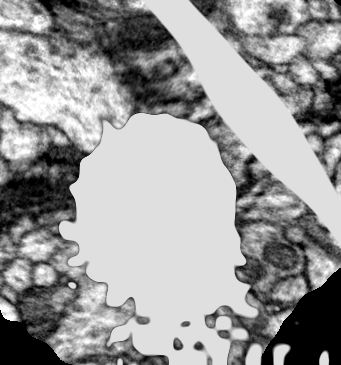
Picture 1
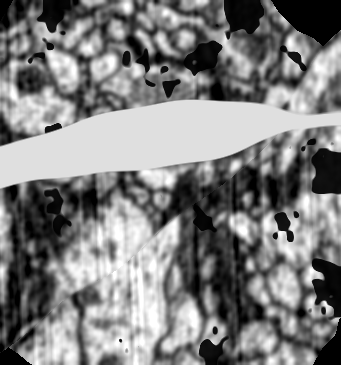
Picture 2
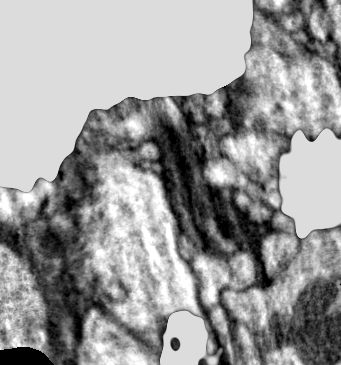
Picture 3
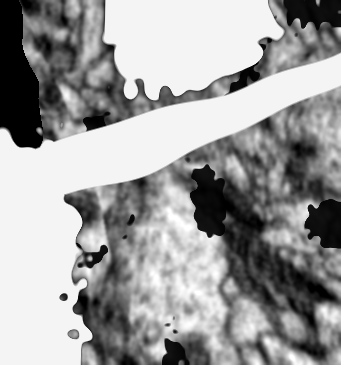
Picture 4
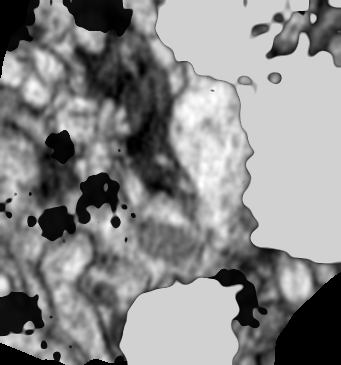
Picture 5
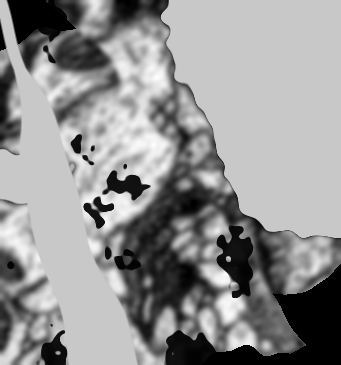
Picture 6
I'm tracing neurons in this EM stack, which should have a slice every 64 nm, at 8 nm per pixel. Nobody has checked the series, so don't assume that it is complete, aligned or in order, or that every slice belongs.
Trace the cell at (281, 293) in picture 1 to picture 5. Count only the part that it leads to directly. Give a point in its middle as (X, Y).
(77, 317)

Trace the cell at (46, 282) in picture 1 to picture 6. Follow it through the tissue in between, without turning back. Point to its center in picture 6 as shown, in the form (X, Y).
(230, 308)

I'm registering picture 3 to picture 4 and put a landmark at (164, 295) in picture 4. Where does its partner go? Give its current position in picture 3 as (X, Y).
(125, 259)

